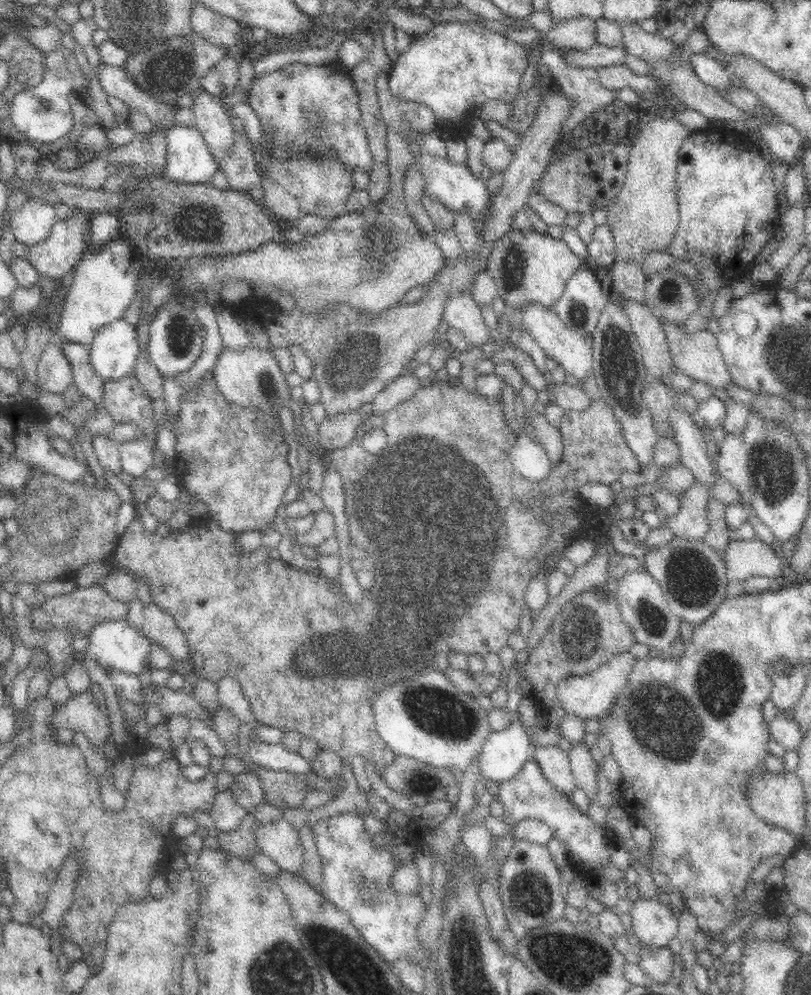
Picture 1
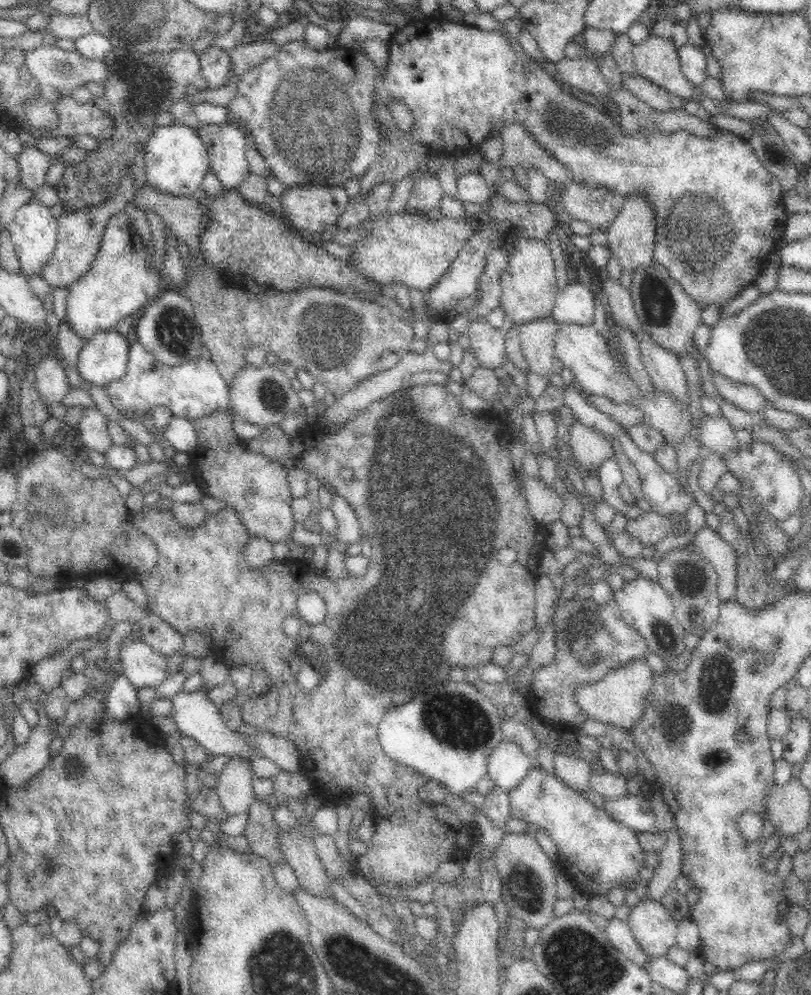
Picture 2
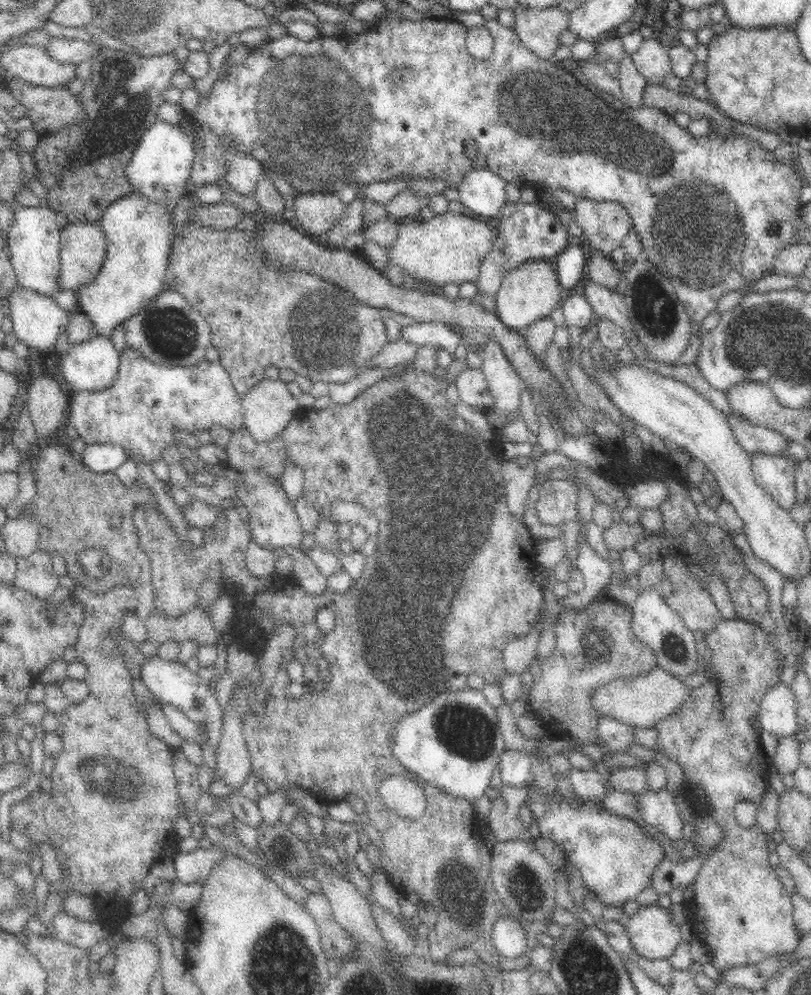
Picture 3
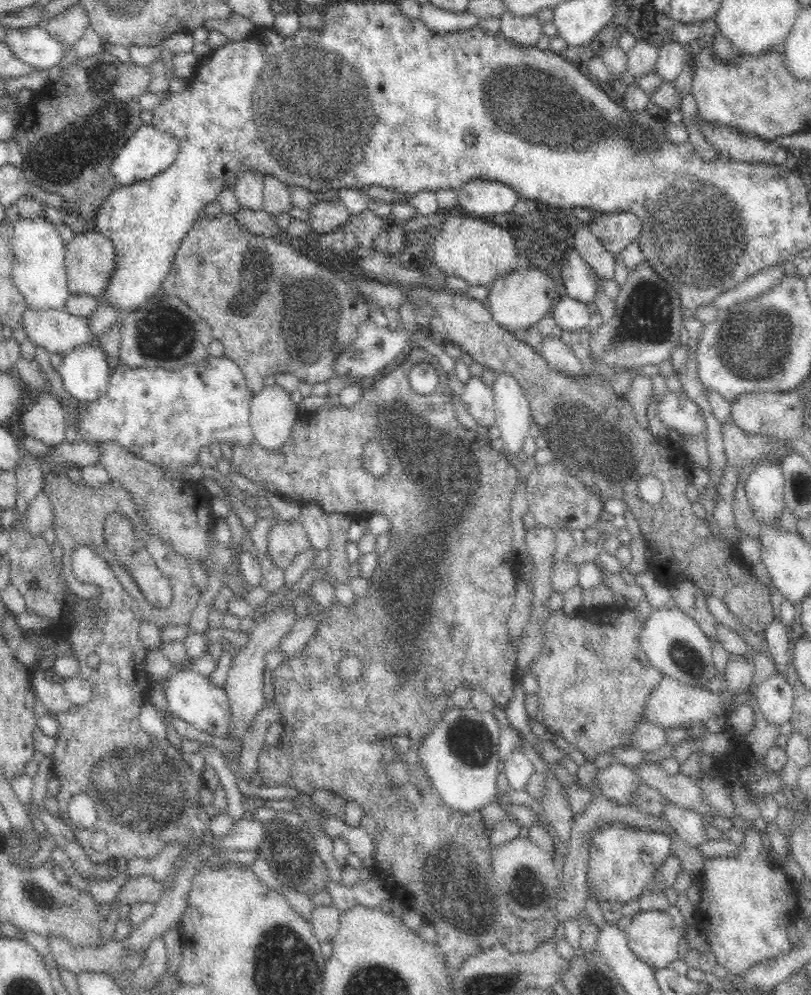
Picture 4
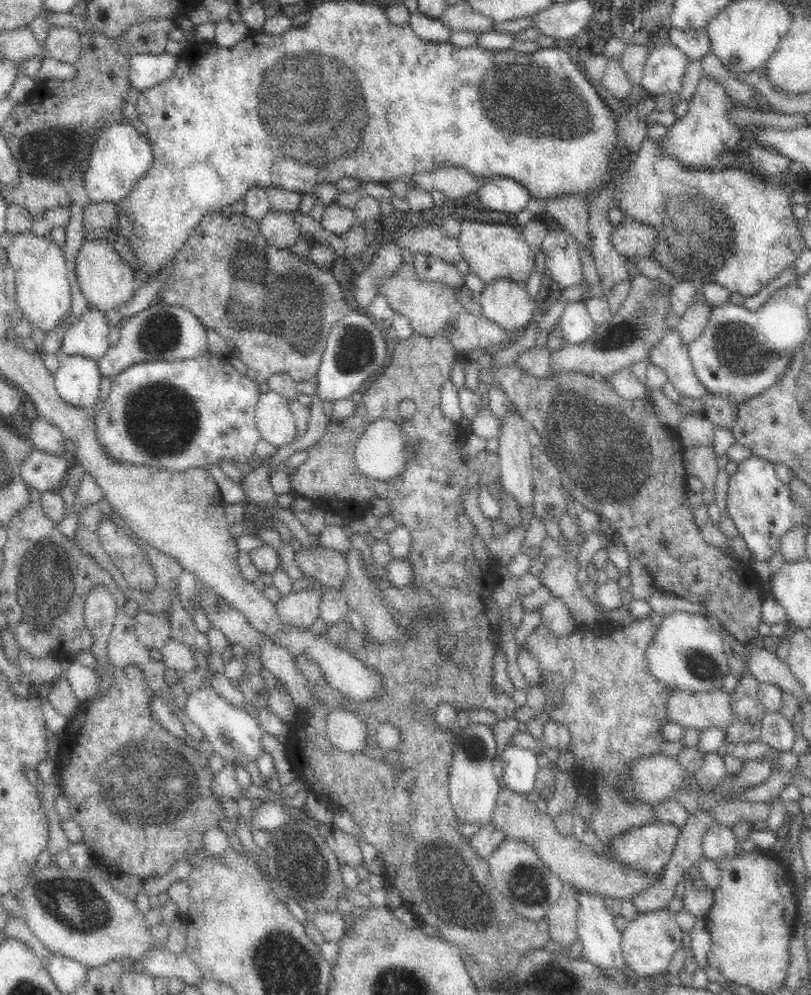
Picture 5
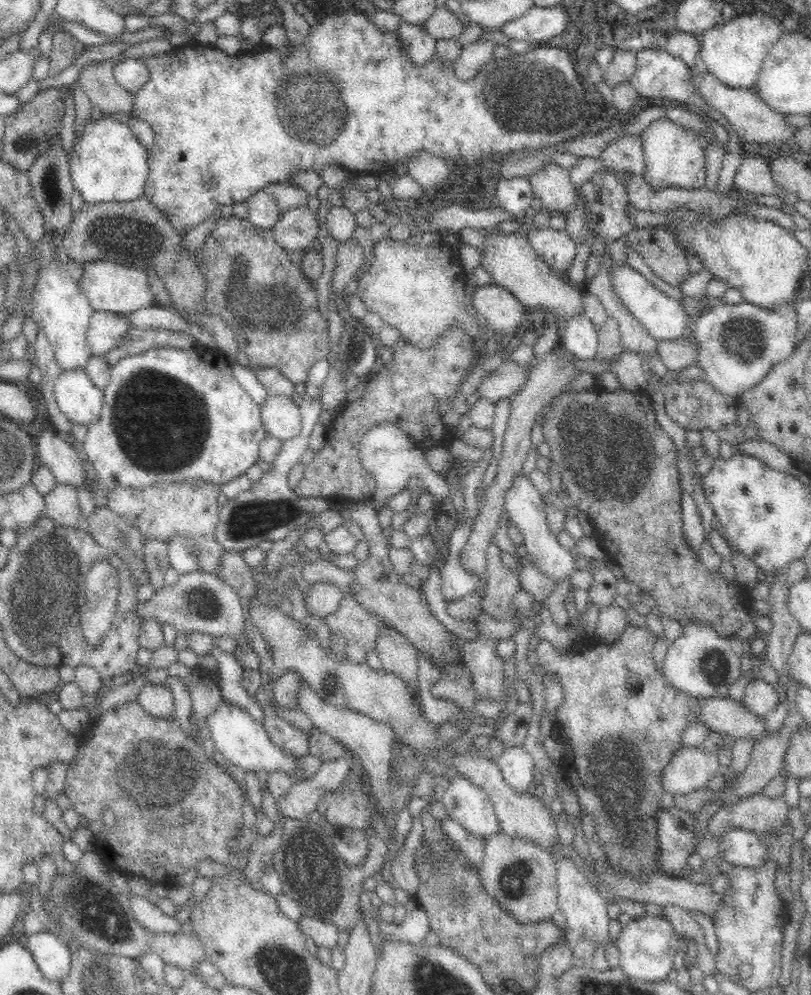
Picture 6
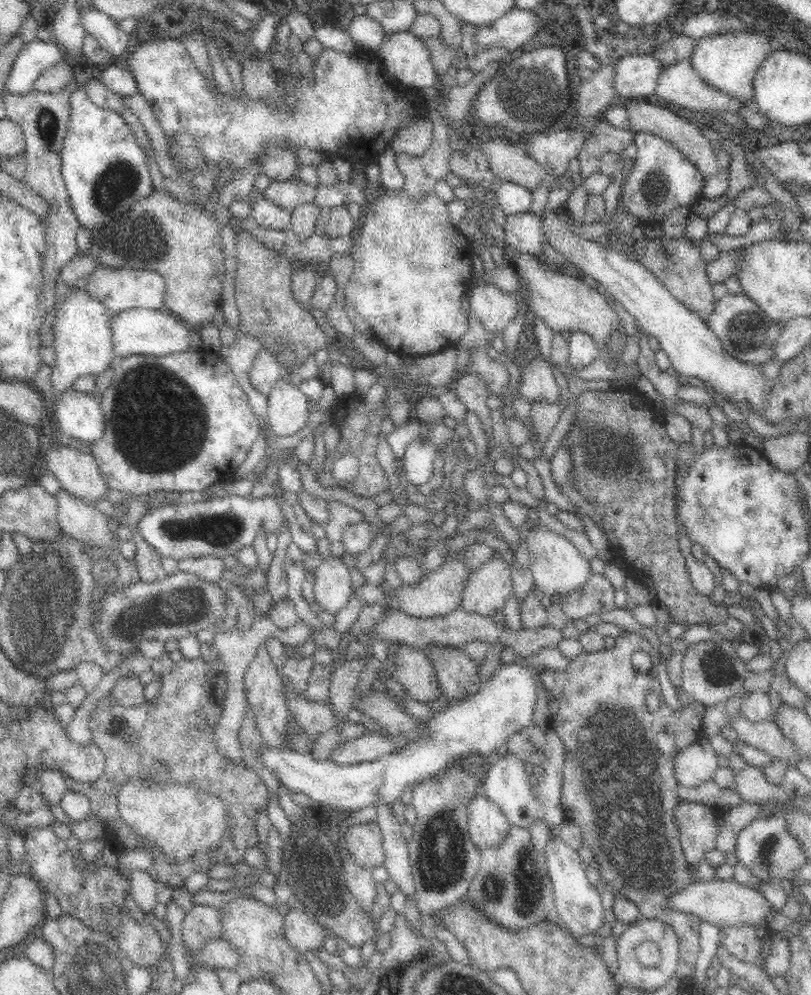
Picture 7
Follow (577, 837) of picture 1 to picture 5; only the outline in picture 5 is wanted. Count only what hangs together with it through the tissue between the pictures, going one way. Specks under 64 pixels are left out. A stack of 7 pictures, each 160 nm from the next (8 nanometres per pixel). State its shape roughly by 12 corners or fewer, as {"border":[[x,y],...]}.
{"border":[[650,823],[614,836],[605,852],[644,877],[660,876],[678,827]]}

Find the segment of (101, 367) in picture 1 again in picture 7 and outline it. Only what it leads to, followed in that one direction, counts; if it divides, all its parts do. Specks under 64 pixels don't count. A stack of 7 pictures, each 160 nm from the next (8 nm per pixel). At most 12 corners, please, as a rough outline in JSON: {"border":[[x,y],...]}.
{"border":[[73,386],[54,407],[63,432],[94,444],[104,434],[98,397]]}

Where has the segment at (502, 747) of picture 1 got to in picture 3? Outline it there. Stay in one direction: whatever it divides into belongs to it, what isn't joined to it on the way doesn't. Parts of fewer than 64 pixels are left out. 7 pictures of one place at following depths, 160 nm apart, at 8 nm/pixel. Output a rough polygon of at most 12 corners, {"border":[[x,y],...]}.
{"border":[[504,749],[497,769],[504,786],[532,782],[525,750]]}

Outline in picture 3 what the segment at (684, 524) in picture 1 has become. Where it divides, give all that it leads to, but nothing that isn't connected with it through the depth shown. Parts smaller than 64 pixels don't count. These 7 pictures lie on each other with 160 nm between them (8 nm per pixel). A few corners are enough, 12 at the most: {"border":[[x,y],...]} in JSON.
{"border":[[614,522],[603,532],[612,554],[653,533],[641,522]]}

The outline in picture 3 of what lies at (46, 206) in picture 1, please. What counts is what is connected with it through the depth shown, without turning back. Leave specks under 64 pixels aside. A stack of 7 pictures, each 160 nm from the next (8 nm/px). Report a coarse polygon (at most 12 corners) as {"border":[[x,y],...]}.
{"border":[[16,206],[7,236],[17,282],[59,290],[61,228]]}

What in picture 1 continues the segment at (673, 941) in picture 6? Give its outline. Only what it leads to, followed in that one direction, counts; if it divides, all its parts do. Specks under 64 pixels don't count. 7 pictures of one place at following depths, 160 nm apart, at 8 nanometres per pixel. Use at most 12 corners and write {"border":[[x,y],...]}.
{"border":[[640,897],[630,910],[633,934],[668,946],[679,920],[668,904]]}

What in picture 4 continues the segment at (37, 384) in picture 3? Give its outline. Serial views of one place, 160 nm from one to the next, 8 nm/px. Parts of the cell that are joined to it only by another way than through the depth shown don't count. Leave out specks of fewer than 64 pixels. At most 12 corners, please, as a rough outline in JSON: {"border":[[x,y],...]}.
{"border":[[52,392],[20,410],[28,436],[64,443],[67,412]]}

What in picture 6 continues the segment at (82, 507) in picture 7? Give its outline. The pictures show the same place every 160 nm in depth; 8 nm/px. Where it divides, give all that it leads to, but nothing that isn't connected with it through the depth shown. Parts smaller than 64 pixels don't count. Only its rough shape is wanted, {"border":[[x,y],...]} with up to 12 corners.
{"border":[[59,484],[43,496],[43,514],[59,528],[86,528],[77,488]]}

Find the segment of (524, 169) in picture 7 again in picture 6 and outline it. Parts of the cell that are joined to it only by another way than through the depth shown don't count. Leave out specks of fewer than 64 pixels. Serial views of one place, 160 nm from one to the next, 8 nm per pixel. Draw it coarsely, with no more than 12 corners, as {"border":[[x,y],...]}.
{"border":[[549,164],[529,181],[549,212],[574,210],[579,190],[570,170]]}

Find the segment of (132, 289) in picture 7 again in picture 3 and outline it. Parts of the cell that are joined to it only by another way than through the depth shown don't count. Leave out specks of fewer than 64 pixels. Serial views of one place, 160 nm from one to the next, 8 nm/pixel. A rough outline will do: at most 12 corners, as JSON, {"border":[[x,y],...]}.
{"border":[[91,220],[60,234],[58,288],[99,276],[107,240]]}

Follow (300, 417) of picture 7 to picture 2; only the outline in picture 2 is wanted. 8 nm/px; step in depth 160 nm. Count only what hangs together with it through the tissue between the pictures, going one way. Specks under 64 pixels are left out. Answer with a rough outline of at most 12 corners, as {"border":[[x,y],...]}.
{"border":[[278,363],[244,364],[230,406],[250,424],[278,425],[301,405]]}

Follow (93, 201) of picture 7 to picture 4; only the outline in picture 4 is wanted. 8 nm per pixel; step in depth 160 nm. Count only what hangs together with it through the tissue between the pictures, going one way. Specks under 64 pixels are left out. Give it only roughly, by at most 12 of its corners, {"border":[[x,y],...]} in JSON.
{"border":[[142,125],[109,171],[120,187],[171,167],[178,139]]}

